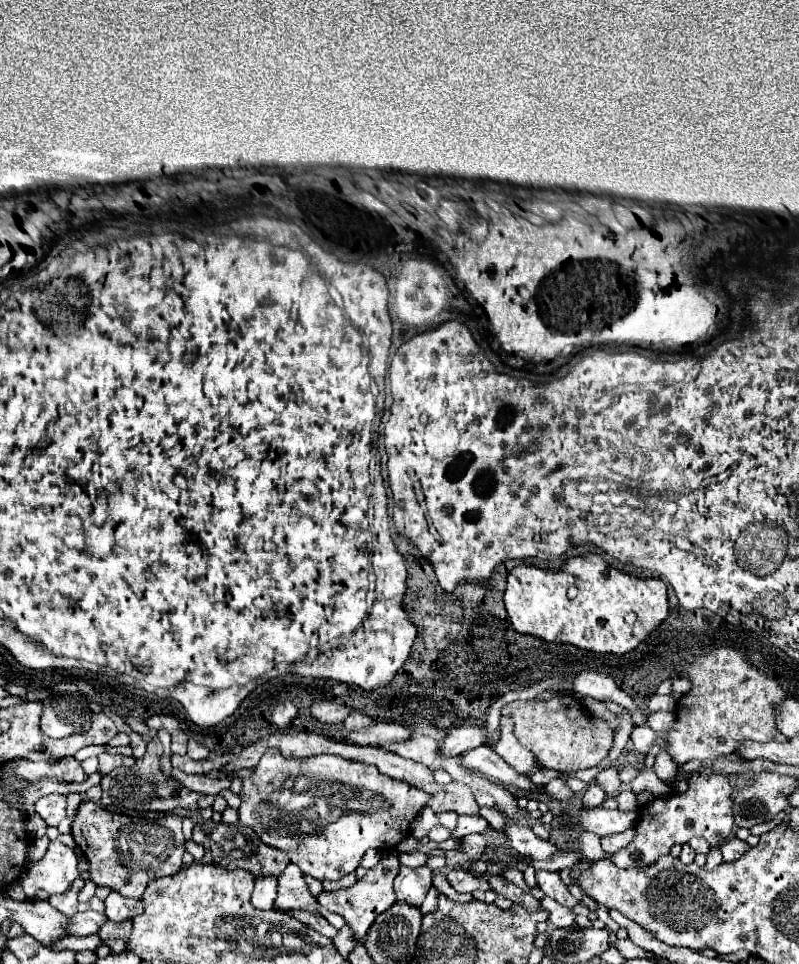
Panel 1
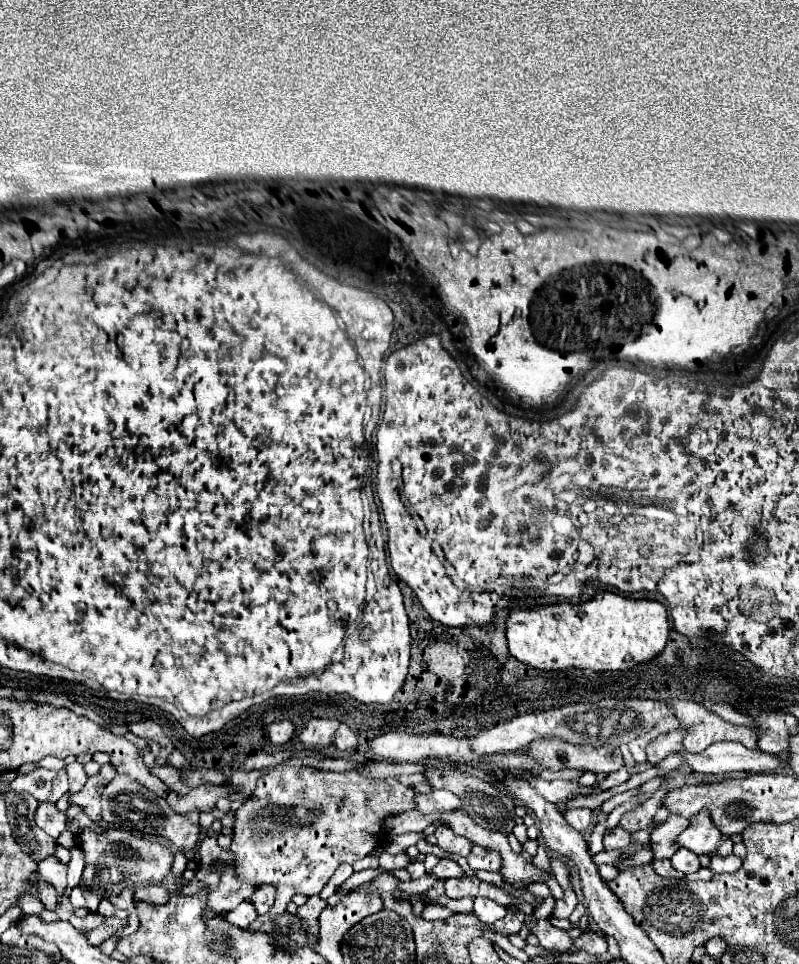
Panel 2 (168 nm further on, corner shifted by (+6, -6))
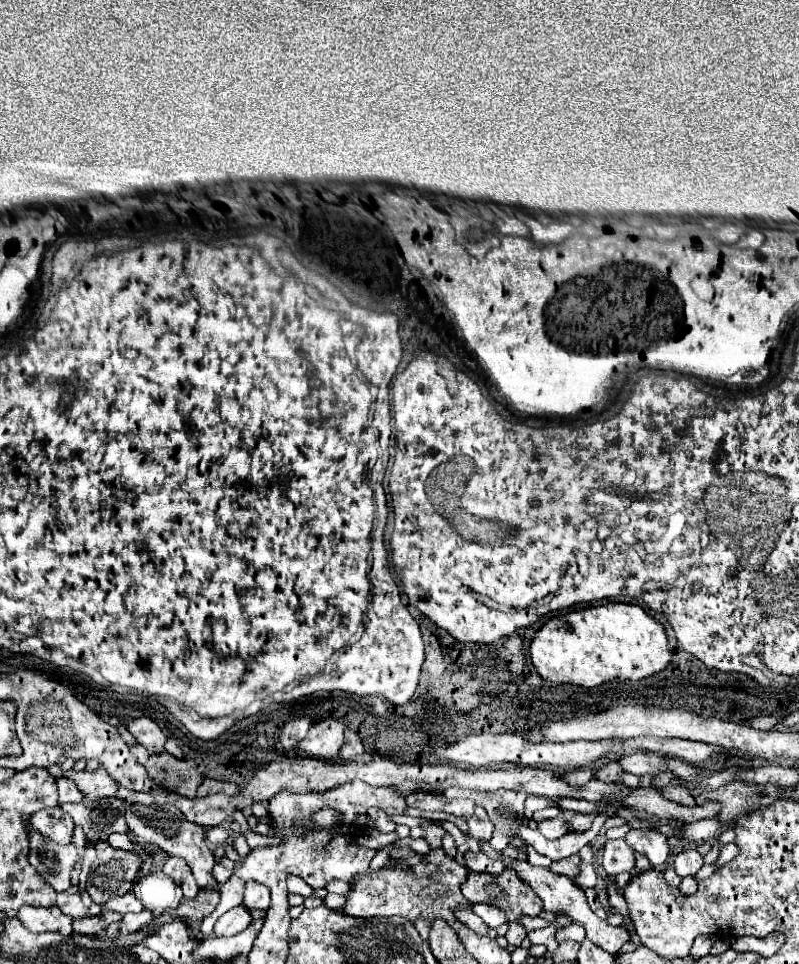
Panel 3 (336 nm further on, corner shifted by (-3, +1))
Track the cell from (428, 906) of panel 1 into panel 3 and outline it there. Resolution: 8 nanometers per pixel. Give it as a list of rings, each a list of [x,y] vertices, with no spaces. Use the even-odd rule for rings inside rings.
[[[467,907],[467,909],[457,909],[457,919],[459,919],[461,923],[465,923],[469,929],[473,929],[475,933],[487,935],[487,925],[473,913],[471,907]]]

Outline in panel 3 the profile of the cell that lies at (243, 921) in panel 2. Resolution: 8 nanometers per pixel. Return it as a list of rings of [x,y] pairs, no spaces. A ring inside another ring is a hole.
[[[243,905],[233,907],[233,909],[229,909],[225,915],[221,915],[221,917],[217,919],[215,929],[213,929],[213,935],[215,935],[215,937],[235,935],[235,933],[243,931],[245,927],[249,927],[251,921],[253,921],[251,911],[247,911]]]

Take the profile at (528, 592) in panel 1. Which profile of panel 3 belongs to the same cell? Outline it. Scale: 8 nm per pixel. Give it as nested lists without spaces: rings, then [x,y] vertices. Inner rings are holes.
[[[607,603],[553,617],[539,627],[529,651],[535,669],[545,681],[583,687],[597,687],[613,679],[637,681],[659,673],[671,661],[665,627],[633,603]]]

